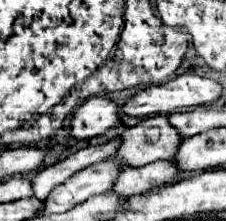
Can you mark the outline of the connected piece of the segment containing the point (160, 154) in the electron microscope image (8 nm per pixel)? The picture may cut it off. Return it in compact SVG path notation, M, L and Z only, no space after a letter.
M150 117L140 121L136 127L120 133L120 147L112 155L118 165L142 167L160 159L170 159L180 145L180 135L168 127L168 117Z

